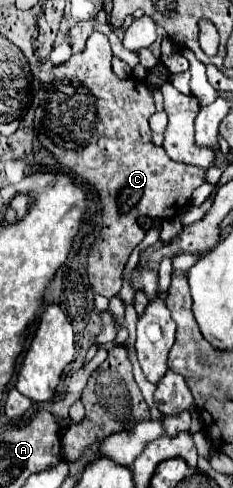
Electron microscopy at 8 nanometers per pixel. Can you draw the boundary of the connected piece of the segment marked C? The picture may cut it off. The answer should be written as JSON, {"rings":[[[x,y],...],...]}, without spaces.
{"rings":[[[97,31],[91,33],[89,39],[87,39],[85,49],[83,49],[81,53],[71,55],[69,61],[65,61],[65,63],[59,65],[59,67],[53,67],[53,69],[49,71],[49,75],[47,75],[47,79],[45,79],[45,83],[43,83],[43,93],[45,93],[45,95],[43,95],[43,101],[39,103],[39,107],[37,107],[37,111],[35,111],[35,121],[33,121],[35,137],[37,137],[39,143],[55,157],[55,161],[57,161],[63,169],[75,171],[75,175],[81,175],[81,177],[83,177],[87,183],[91,183],[91,185],[97,189],[97,193],[99,193],[99,199],[101,199],[101,205],[103,205],[103,225],[101,225],[101,229],[99,229],[99,235],[97,235],[95,243],[93,243],[91,249],[89,249],[89,257],[87,257],[87,275],[89,275],[89,281],[91,281],[93,291],[99,293],[99,295],[105,295],[107,299],[119,293],[123,269],[125,269],[125,265],[127,265],[127,261],[129,261],[129,255],[131,255],[131,251],[133,251],[133,249],[143,241],[143,237],[145,237],[145,231],[143,231],[141,225],[137,223],[139,217],[163,217],[163,219],[171,219],[171,217],[175,217],[183,207],[189,205],[193,191],[195,191],[199,185],[207,183],[207,179],[205,179],[207,169],[197,169],[195,165],[177,163],[177,161],[173,161],[173,159],[163,151],[163,147],[155,147],[155,145],[153,145],[153,141],[151,141],[151,129],[149,129],[149,117],[155,113],[153,95],[151,95],[151,93],[139,93],[137,81],[135,81],[135,79],[119,79],[119,77],[111,71],[111,57],[113,57],[113,53],[111,53],[109,39],[107,39],[103,33],[97,33]]]}

